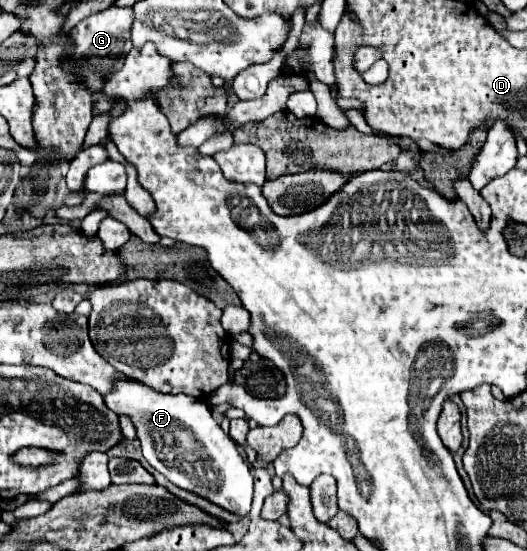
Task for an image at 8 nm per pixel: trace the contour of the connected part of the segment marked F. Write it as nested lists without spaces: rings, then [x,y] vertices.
[[[124,379],[114,383],[114,391],[106,395],[104,401],[114,413],[132,417],[142,443],[142,455],[170,483],[196,493],[238,517],[250,513],[254,487],[250,467],[232,439],[214,421],[202,399],[192,399],[188,395],[162,395],[144,383]]]

